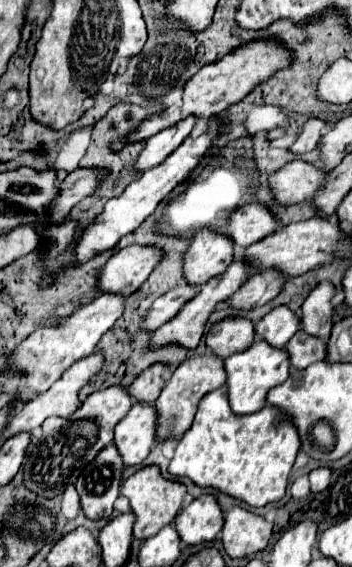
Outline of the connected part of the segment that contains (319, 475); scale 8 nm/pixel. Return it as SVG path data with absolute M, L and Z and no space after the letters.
M319 466L319 468L311 470L311 474L309 474L311 492L325 490L329 486L329 478L331 478L331 468L327 468L327 466Z

